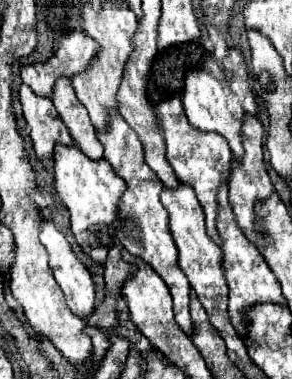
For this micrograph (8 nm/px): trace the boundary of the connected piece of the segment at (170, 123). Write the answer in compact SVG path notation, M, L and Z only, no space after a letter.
M179 95L164 98L155 106L156 120L162 130L164 142L166 142L166 160L174 168L176 176L190 184L196 192L196 198L200 206L204 208L206 214L206 230L210 238L214 238L216 244L220 244L220 236L216 232L216 214L218 214L218 204L216 204L216 192L222 184L228 182L230 176L230 158L232 150L226 142L226 138L214 134L214 132L202 132L194 130L194 126L188 124L188 118L182 110L182 102Z

